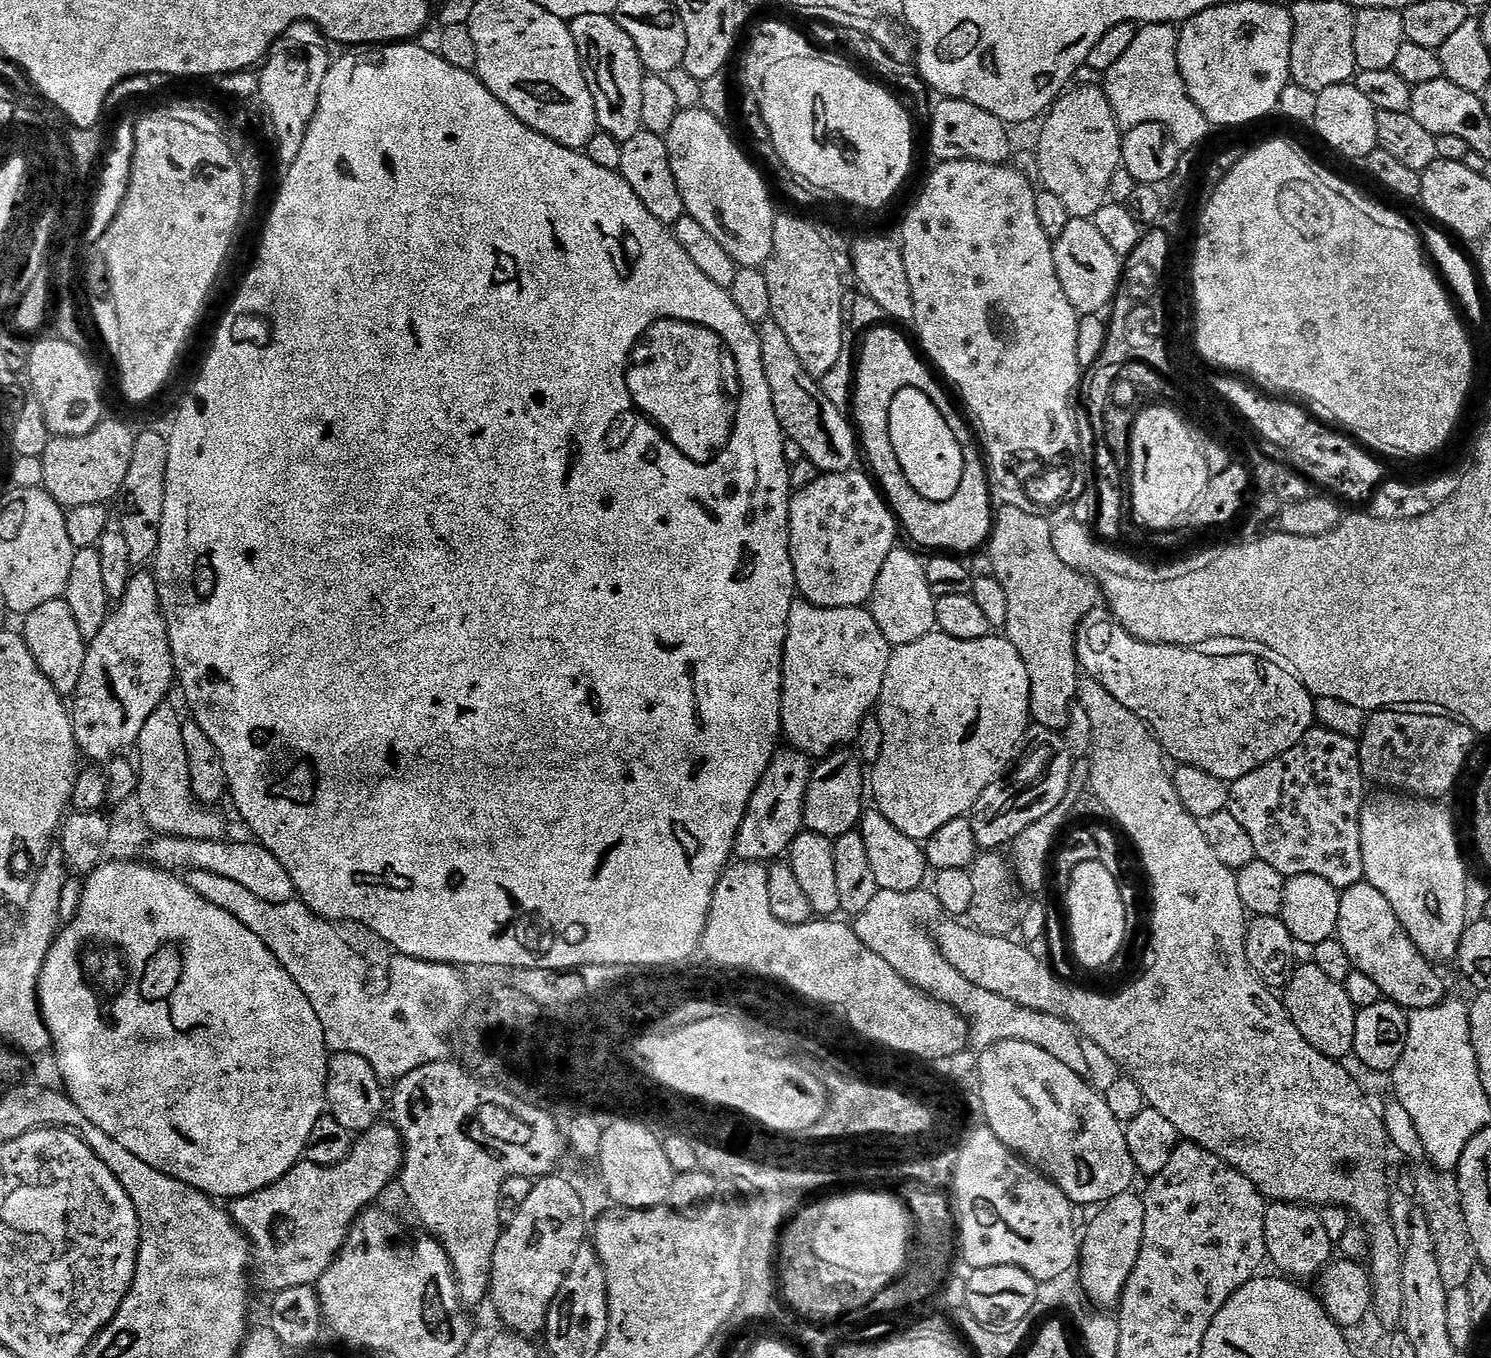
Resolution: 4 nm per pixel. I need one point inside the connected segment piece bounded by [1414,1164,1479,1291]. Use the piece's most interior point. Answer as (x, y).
(1440, 1191)

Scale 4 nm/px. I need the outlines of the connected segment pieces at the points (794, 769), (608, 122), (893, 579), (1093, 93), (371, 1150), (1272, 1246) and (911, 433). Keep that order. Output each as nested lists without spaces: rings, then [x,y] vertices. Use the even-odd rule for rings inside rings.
[[[791,746],[772,755],[770,766],[748,803],[742,826],[736,835],[734,856],[740,862],[776,862],[787,853],[799,832],[805,831],[804,803],[812,777],[813,761]]]
[[[582,14],[582,18],[571,21],[570,27],[586,86],[590,86],[594,98],[599,131],[621,142],[634,138],[642,131],[642,82],[646,69],[630,35],[615,18],[602,14]]]
[[[897,546],[892,549],[890,558],[886,558],[886,566],[882,566],[882,574],[878,574],[870,601],[870,611],[874,622],[878,622],[878,630],[882,630],[893,646],[918,642],[936,628],[937,597],[930,590],[930,582],[926,582],[925,561],[919,560],[915,556],[917,553],[908,548]]]
[[[1073,87],[1065,91],[1043,117],[1044,129],[1040,132],[1040,145],[1034,151],[1040,167],[1040,184],[1062,207],[1069,217],[1077,220],[1091,220],[1103,204],[1109,203],[1110,178],[1122,167],[1120,146],[1122,129],[1116,123],[1116,115],[1110,106],[1103,87]]]
[[[378,1122],[359,1133],[353,1141],[351,1154],[342,1162],[322,1167],[302,1160],[270,1187],[231,1201],[229,1215],[248,1237],[253,1250],[255,1275],[270,1292],[317,1285],[345,1244],[353,1222],[397,1179],[404,1164],[404,1139],[400,1137],[395,1123],[384,1123]]]
[[[1272,1202],[1265,1207],[1267,1259],[1277,1268],[1273,1268],[1277,1273],[1288,1278],[1300,1278],[1296,1276],[1316,1278],[1332,1263],[1334,1236],[1332,1240],[1323,1218],[1316,1212],[1319,1211],[1315,1207],[1303,1204]]]
[[[903,389],[890,405],[890,442],[894,442],[894,454],[898,454],[898,462],[914,490],[922,494],[930,502],[946,502],[954,498],[964,473],[964,448],[954,438],[944,418],[942,418],[933,402],[922,391]]]

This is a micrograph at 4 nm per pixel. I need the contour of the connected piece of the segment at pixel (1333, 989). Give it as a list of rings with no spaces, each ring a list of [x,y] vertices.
[[[1311,962],[1301,963],[1297,967],[1292,981],[1286,986],[1283,993],[1284,1009],[1290,1014],[1290,1018],[1294,1022],[1294,1026],[1298,1026],[1298,1030],[1306,1038],[1306,1042],[1310,1042],[1324,1056],[1329,1056],[1331,1060],[1341,1062],[1347,1061],[1347,1056],[1353,1055],[1352,1047],[1354,1046],[1354,1026],[1356,1025],[1356,1014],[1358,1009],[1350,1002],[1350,994],[1346,994],[1344,985],[1334,982],[1334,978],[1330,978],[1322,970],[1318,970],[1318,966]]]

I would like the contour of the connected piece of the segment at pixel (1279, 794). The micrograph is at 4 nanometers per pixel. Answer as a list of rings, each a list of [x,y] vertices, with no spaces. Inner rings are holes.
[[[1314,726],[1286,754],[1266,762],[1258,770],[1231,781],[1226,811],[1242,822],[1246,834],[1254,842],[1259,860],[1274,866],[1285,878],[1317,876],[1326,878],[1338,890],[1364,880],[1362,862],[1362,830],[1360,819],[1366,803],[1366,781],[1360,765],[1359,743],[1342,734]]]

